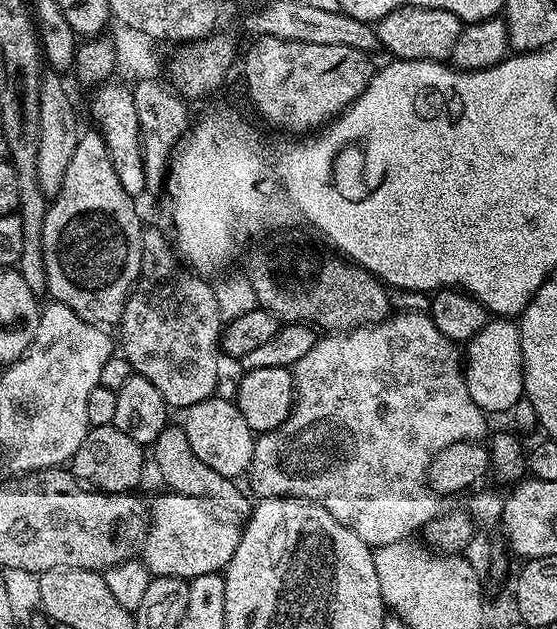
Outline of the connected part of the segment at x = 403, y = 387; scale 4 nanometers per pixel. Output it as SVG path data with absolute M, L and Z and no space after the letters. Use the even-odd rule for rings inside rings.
M397 311L385 318L384 321L374 325L364 325L358 329L351 329L347 333L335 333L322 336L299 359L299 363L291 366L293 375L293 410L287 415L287 419L275 431L267 431L260 434L254 443L254 457L251 459L247 480L248 488L257 492L258 498L262 497L300 497L303 501L314 501L316 505L322 505L343 527L355 531L363 543L370 547L380 547L390 545L396 541L404 541L410 538L416 531L424 530L429 521L442 516L442 498L438 497L429 488L427 480L429 476L429 464L443 447L451 447L451 443L460 441L481 441L486 436L485 420L487 414L484 409L480 409L471 399L471 391L467 391L467 383L463 372L462 354L457 354L454 342L448 341L435 327L435 323L429 318L425 311Z

